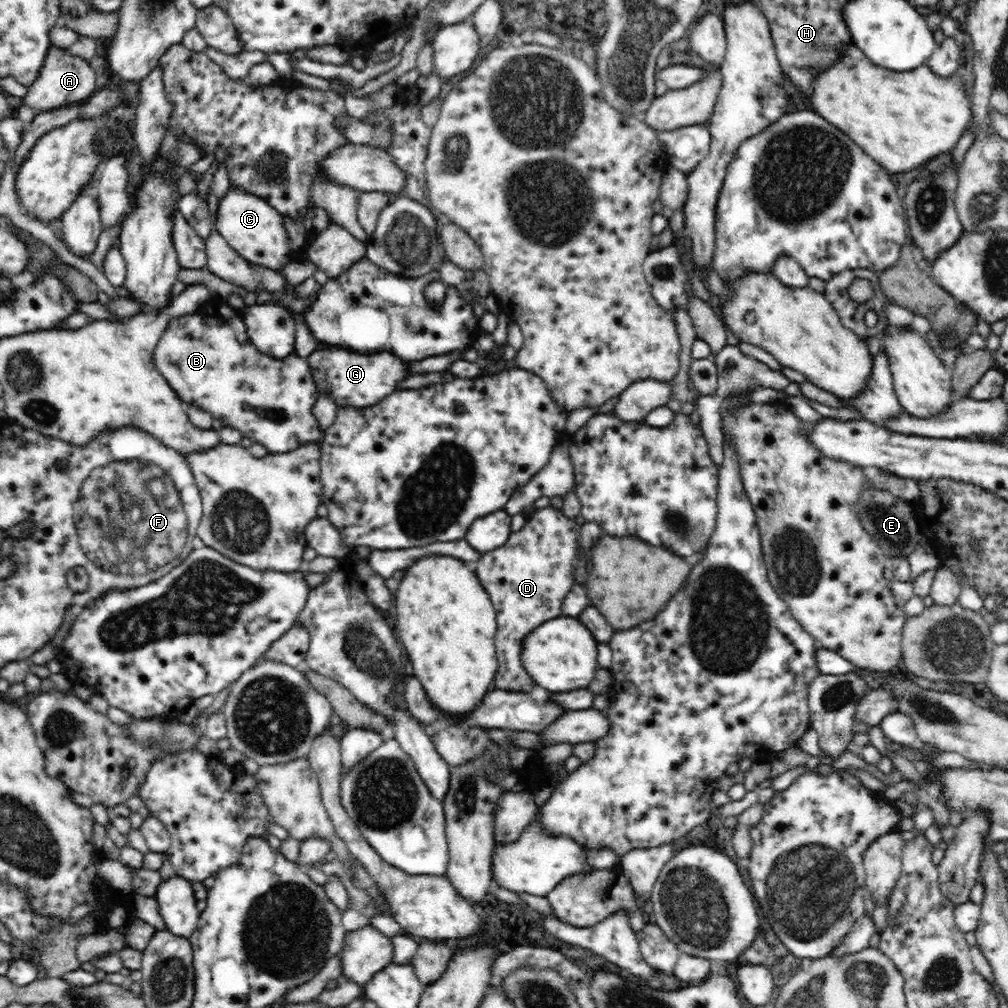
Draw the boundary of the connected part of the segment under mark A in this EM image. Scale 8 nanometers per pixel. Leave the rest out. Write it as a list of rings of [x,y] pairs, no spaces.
[[[52,45],[48,49],[48,56],[44,60],[44,66],[35,81],[27,86],[28,92],[22,97],[23,104],[34,110],[35,114],[48,112],[54,108],[64,108],[72,104],[86,102],[94,90],[96,90],[97,80],[96,72],[90,67],[88,61],[71,56],[65,49]]]

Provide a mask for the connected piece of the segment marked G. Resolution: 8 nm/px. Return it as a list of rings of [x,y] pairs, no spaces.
[[[330,344],[312,352],[306,360],[316,383],[317,395],[328,393],[339,409],[373,406],[387,398],[391,392],[398,391],[400,382],[410,377],[411,362],[404,362],[391,352],[358,354]]]

